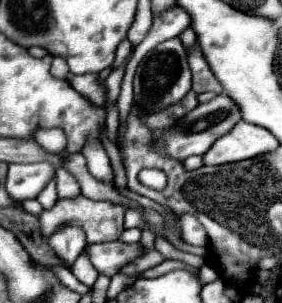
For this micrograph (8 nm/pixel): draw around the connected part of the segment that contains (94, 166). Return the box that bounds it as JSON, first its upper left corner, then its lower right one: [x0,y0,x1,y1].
[82,142,112,182]

